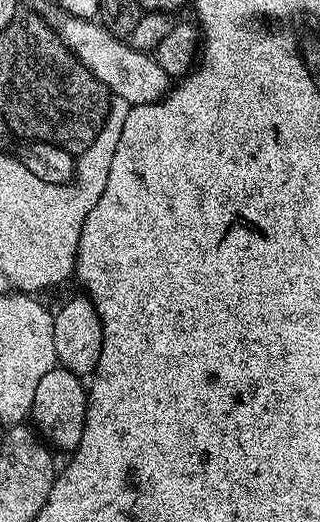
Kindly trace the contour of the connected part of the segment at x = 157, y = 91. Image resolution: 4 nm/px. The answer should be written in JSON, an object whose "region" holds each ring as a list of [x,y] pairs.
{"region":[[[65,16],[63,20],[60,29],[58,25],[60,40],[64,42],[69,53],[108,88],[113,98],[120,98],[134,106],[149,105],[168,96],[170,78],[166,71],[162,71],[162,67],[158,67],[155,56],[140,53],[127,40],[115,37],[109,29],[105,29],[103,24],[95,20],[69,16]]]}

